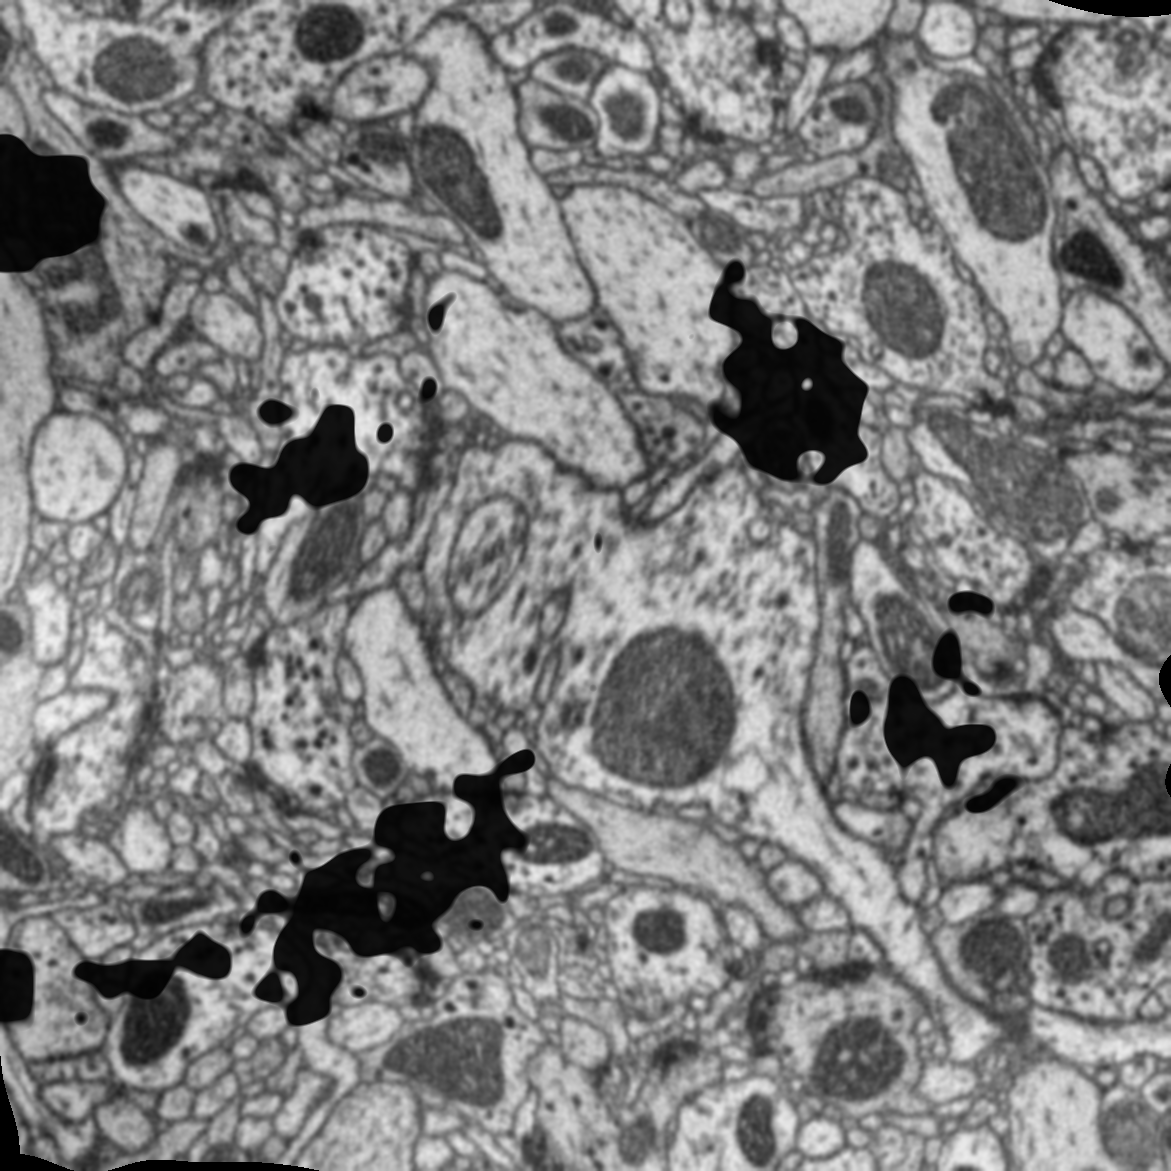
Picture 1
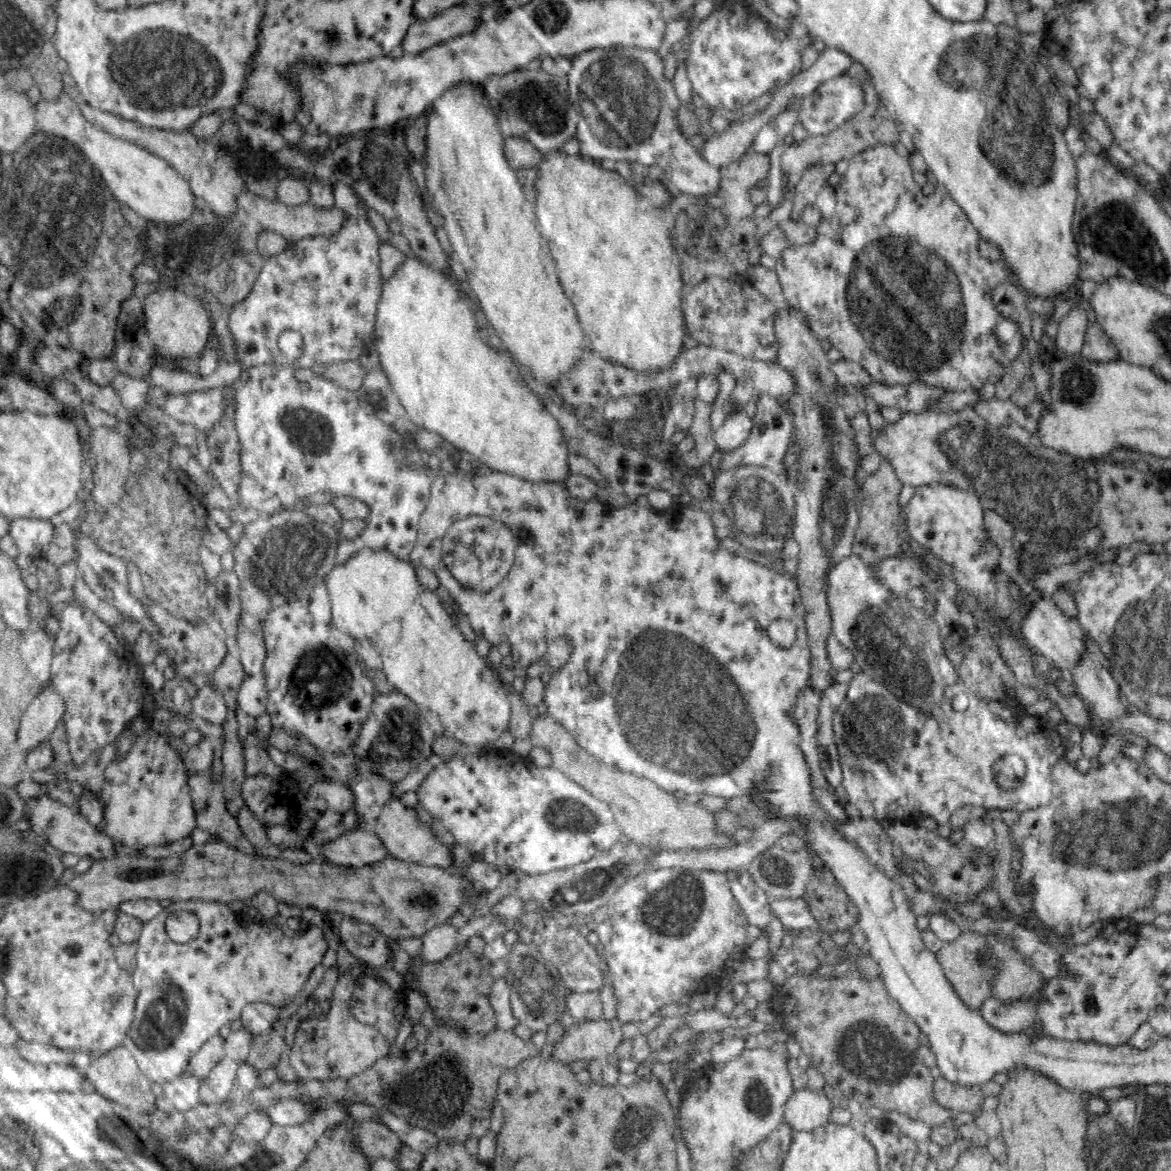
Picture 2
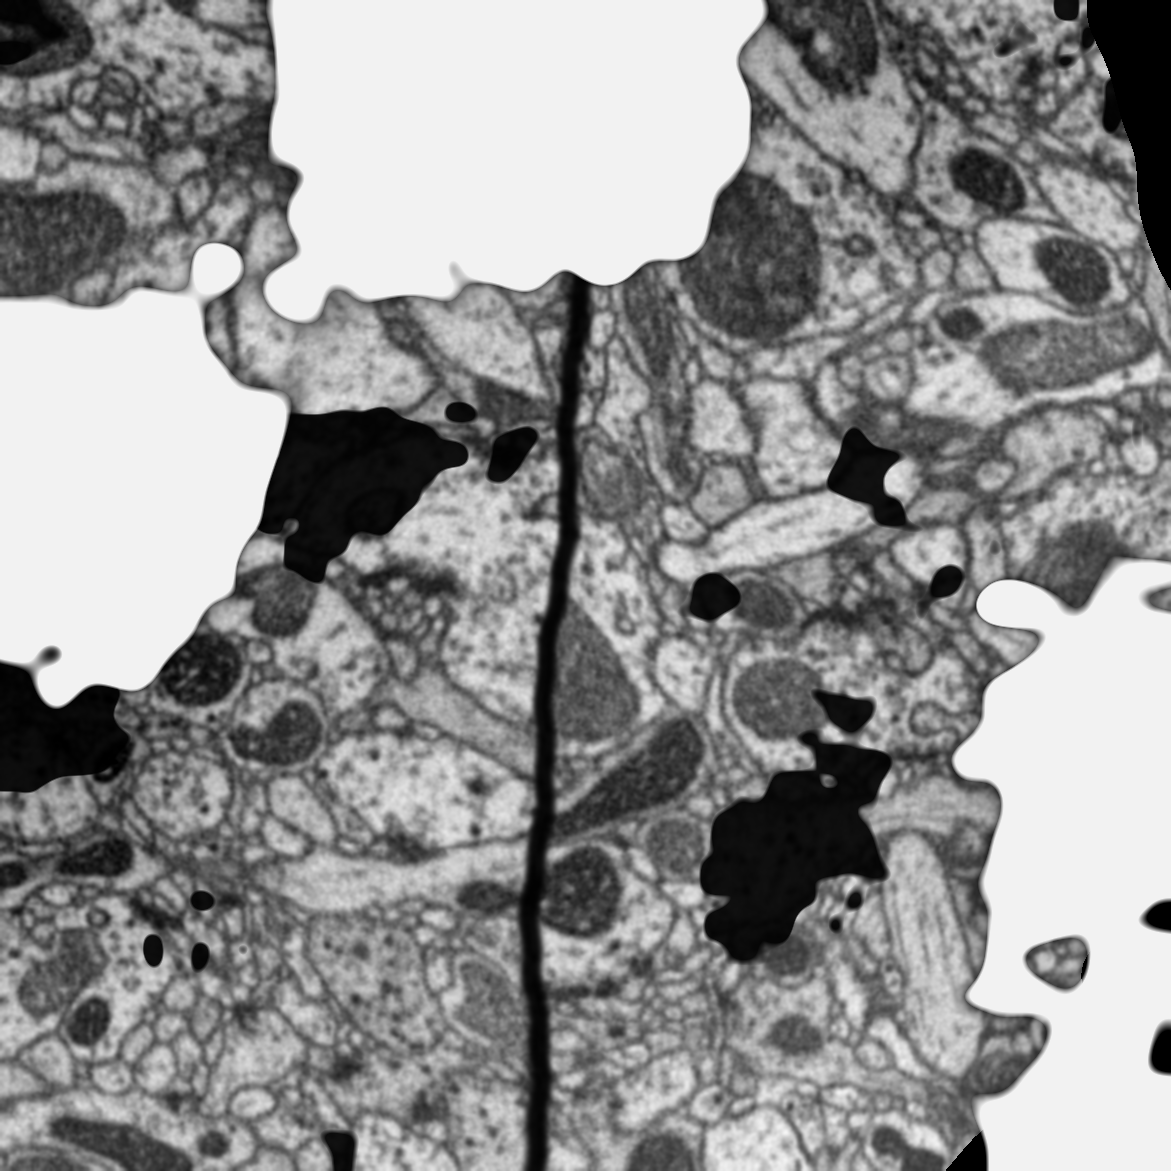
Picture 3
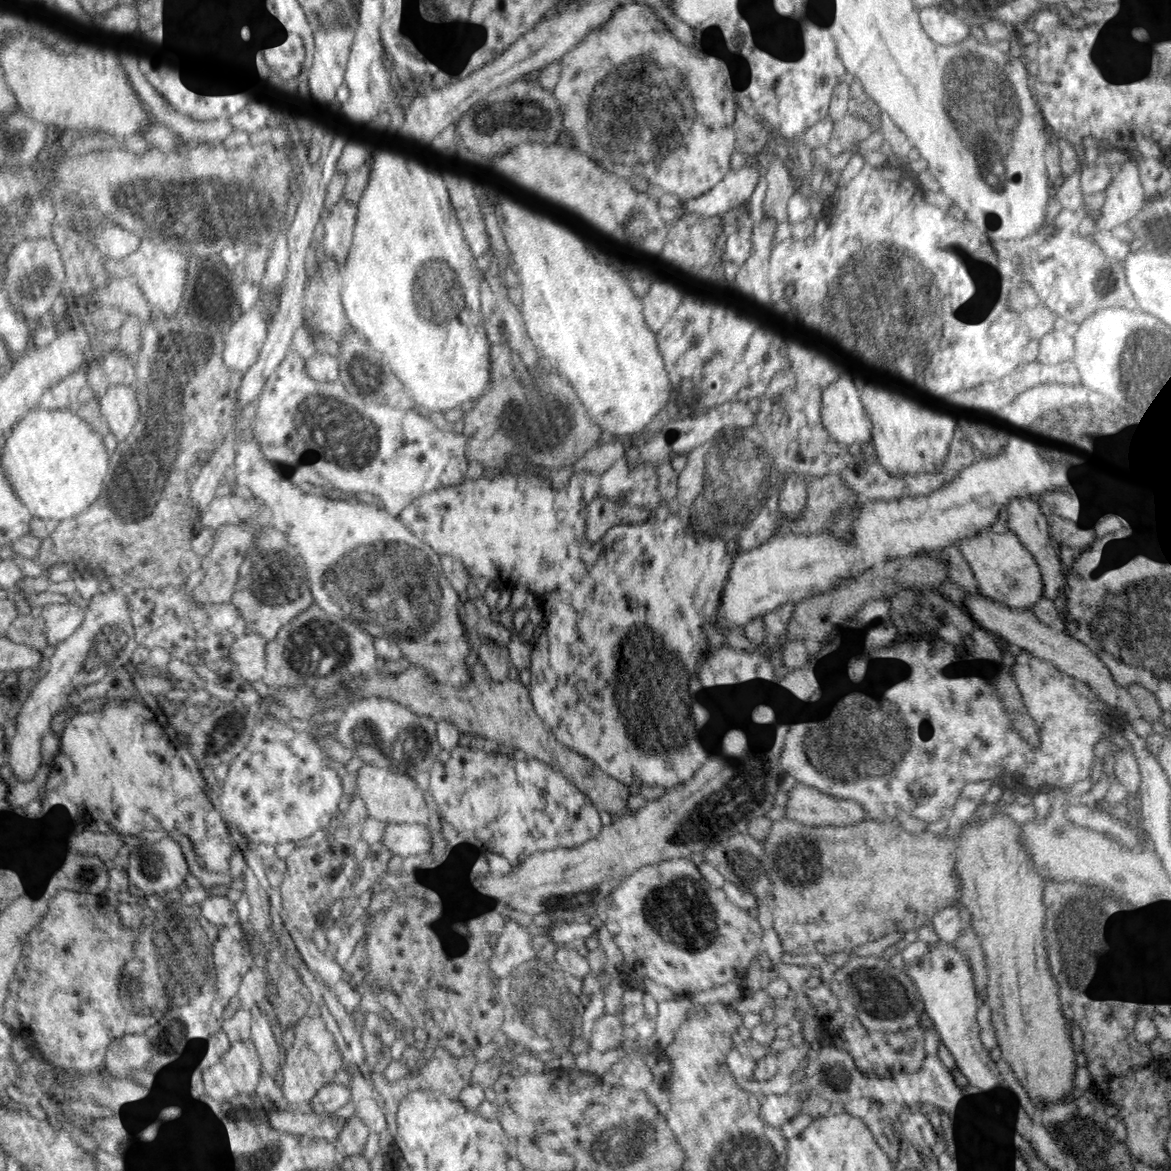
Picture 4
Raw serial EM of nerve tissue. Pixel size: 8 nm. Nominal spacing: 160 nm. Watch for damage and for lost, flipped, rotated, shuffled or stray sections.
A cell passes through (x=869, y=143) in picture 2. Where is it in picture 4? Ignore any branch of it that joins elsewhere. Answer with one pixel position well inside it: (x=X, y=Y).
(x=860, y=104)

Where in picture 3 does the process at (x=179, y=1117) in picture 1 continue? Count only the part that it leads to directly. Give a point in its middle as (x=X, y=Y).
(x=116, y=1077)

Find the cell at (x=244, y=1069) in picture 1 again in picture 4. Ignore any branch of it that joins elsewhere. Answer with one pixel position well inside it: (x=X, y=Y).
(x=293, y=1000)

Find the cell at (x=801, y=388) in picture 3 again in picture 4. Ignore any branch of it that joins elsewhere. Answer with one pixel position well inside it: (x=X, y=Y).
(x=909, y=437)

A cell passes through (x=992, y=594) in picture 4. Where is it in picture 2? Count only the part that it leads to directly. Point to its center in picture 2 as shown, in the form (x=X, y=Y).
(x=1054, y=636)

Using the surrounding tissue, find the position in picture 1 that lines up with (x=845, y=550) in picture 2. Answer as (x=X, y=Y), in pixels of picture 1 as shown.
(x=851, y=515)

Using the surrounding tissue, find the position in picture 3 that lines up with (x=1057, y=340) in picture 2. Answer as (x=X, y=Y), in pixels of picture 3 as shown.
(x=932, y=283)

